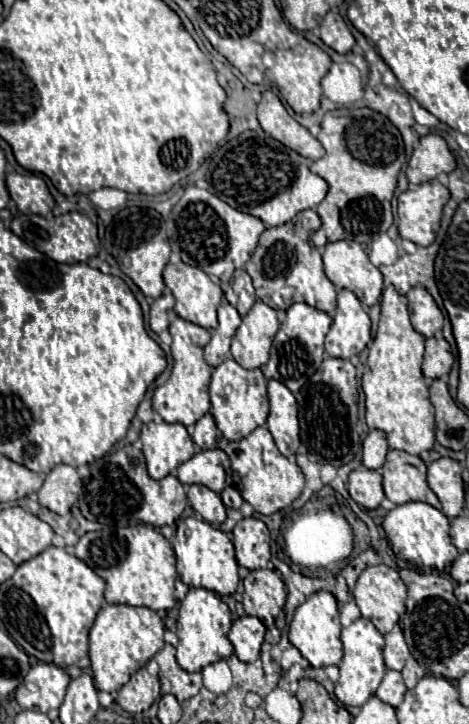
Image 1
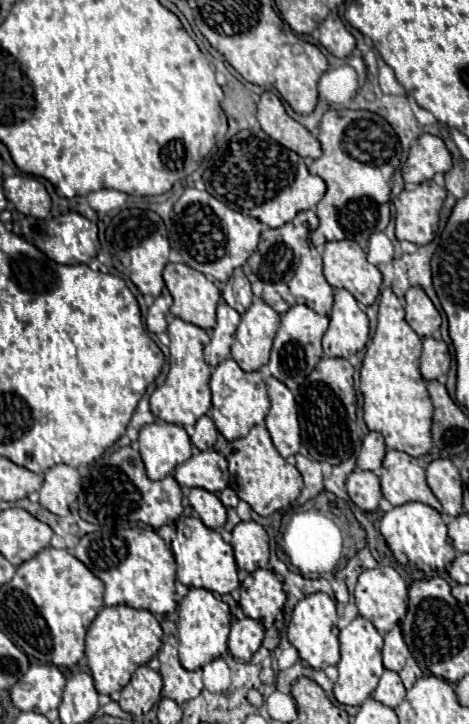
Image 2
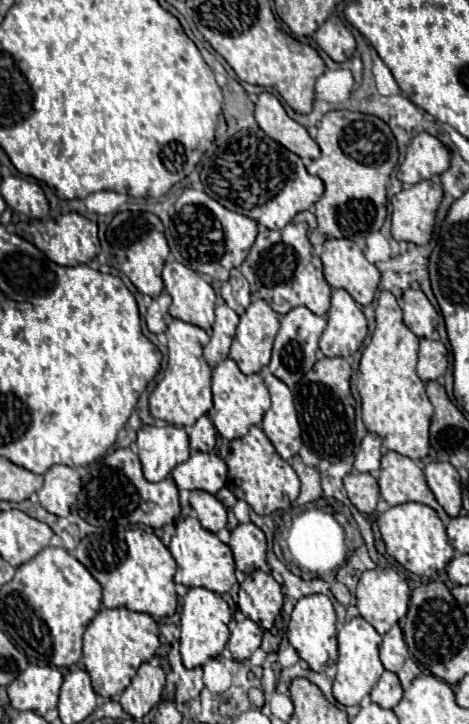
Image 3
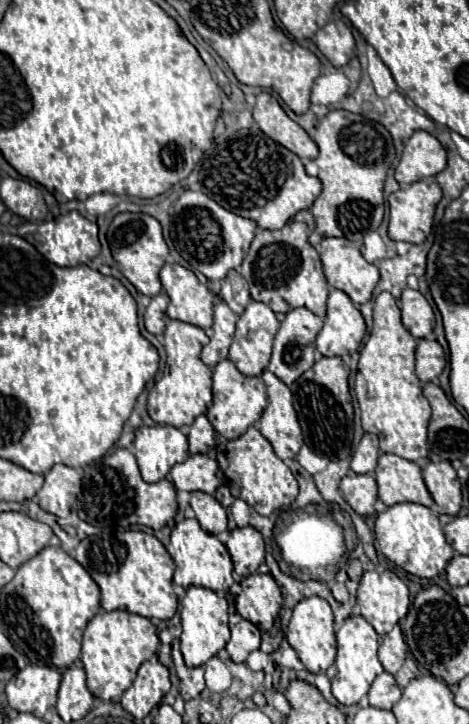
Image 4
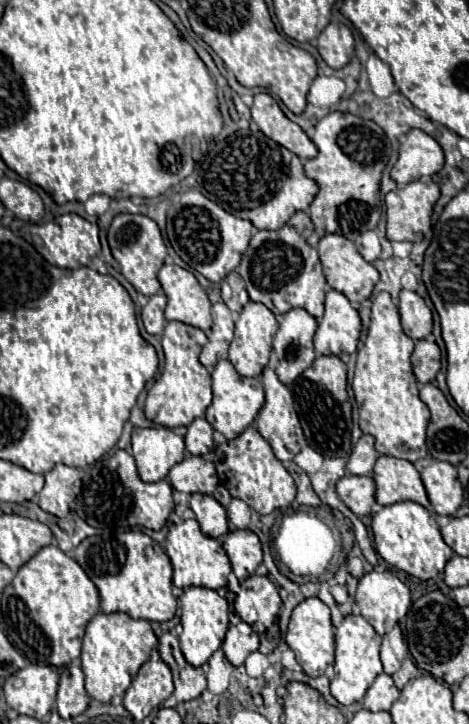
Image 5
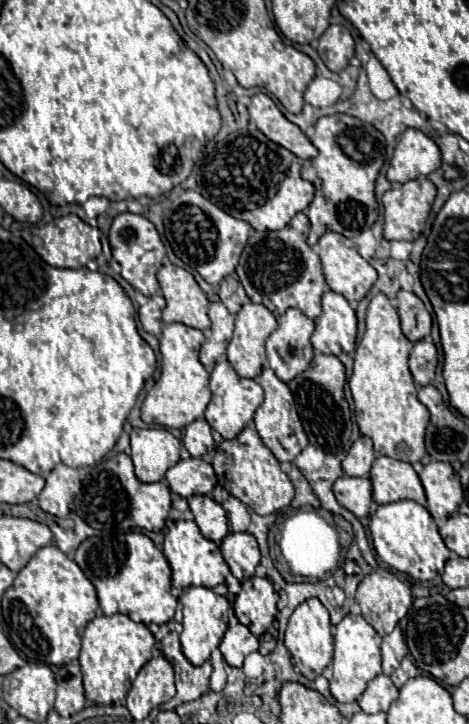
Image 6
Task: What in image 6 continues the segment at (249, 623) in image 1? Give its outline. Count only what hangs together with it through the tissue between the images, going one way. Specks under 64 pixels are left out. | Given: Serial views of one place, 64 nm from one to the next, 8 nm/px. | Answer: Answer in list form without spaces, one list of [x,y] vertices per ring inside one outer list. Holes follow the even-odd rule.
[[[242,624],[230,626],[220,642],[220,652],[224,660],[228,662],[228,666],[234,668],[242,668],[244,658],[256,650],[258,650],[258,638]]]

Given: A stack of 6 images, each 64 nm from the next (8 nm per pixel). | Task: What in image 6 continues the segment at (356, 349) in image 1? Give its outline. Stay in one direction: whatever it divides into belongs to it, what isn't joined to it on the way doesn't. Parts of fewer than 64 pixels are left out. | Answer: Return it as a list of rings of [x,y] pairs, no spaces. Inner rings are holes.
[[[332,290],[322,296],[322,314],[316,320],[314,334],[310,338],[316,352],[342,354],[352,352],[356,340],[356,314],[342,294]]]

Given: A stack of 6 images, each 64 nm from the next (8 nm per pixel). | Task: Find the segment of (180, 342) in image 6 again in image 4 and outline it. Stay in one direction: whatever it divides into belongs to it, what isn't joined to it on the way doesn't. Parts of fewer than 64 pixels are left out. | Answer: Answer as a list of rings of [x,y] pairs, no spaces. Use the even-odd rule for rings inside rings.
[[[172,320],[164,330],[166,370],[164,376],[148,392],[148,414],[156,424],[168,424],[174,428],[190,426],[196,416],[206,414],[212,404],[212,370],[200,360],[202,346],[208,344],[208,336],[202,328]]]

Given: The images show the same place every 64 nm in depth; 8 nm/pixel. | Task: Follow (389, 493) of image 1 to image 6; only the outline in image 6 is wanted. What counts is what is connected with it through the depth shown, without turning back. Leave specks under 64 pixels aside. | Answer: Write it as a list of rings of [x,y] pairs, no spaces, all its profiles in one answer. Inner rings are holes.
[[[378,456],[370,470],[372,500],[376,504],[390,504],[398,500],[414,500],[426,504],[424,488],[408,462],[394,460],[388,456]]]

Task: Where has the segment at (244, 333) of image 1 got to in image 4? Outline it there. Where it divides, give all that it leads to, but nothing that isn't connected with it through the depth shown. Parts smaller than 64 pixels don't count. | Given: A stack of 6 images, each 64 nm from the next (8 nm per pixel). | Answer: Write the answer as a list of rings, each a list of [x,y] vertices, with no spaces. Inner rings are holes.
[[[252,300],[236,322],[236,334],[234,334],[232,346],[230,346],[230,360],[236,364],[236,368],[244,376],[260,376],[262,370],[268,366],[270,352],[272,352],[272,340],[274,340],[276,330],[278,330],[276,314],[266,304]]]

